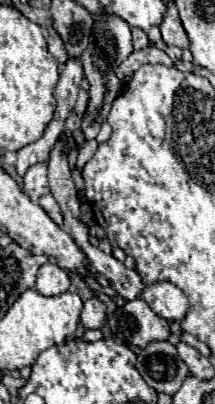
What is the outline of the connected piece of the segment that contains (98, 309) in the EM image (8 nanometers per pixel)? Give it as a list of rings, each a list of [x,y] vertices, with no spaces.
[[[96,297],[88,299],[84,303],[82,315],[80,315],[80,321],[82,321],[84,329],[100,329],[104,319],[106,319],[106,305]]]

